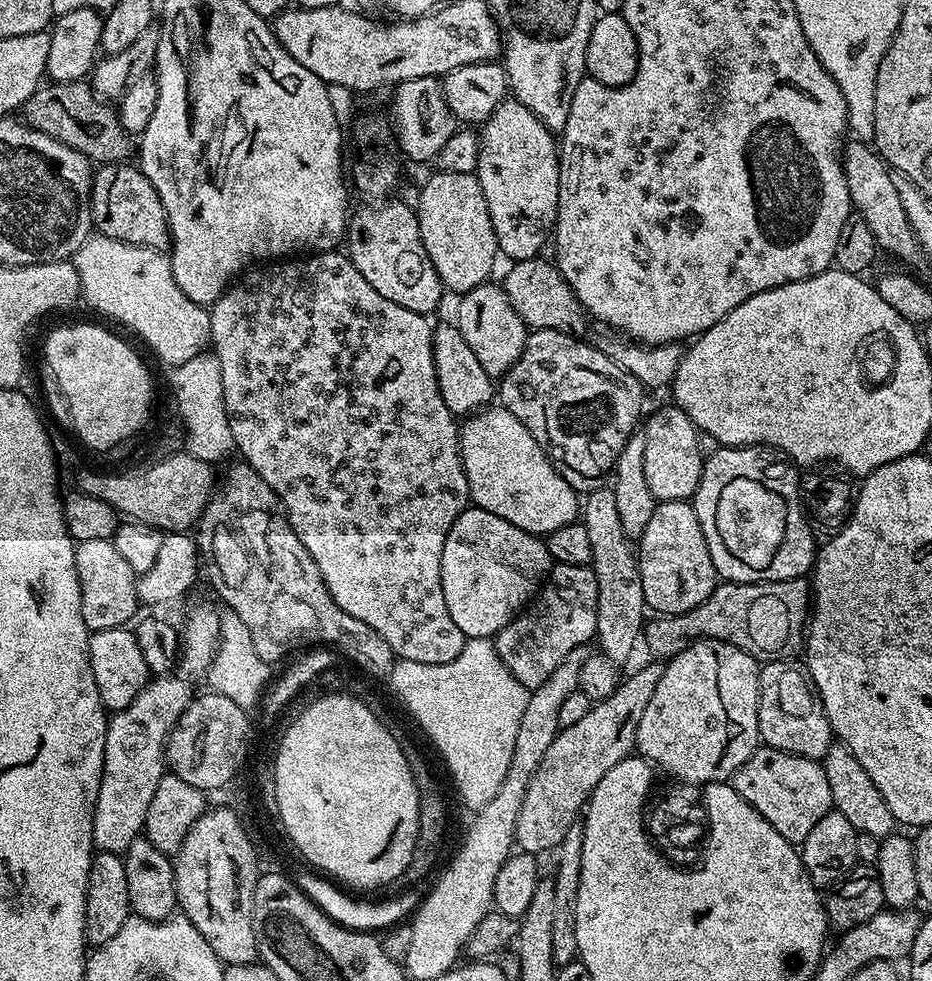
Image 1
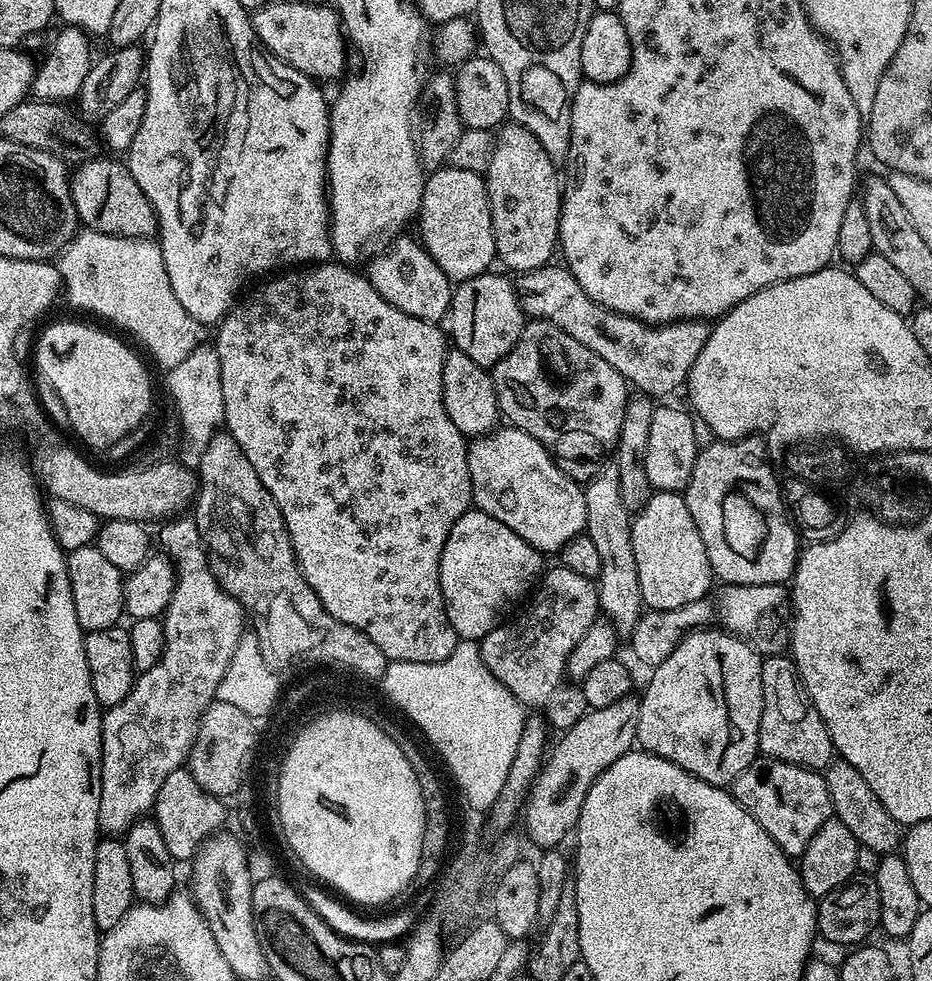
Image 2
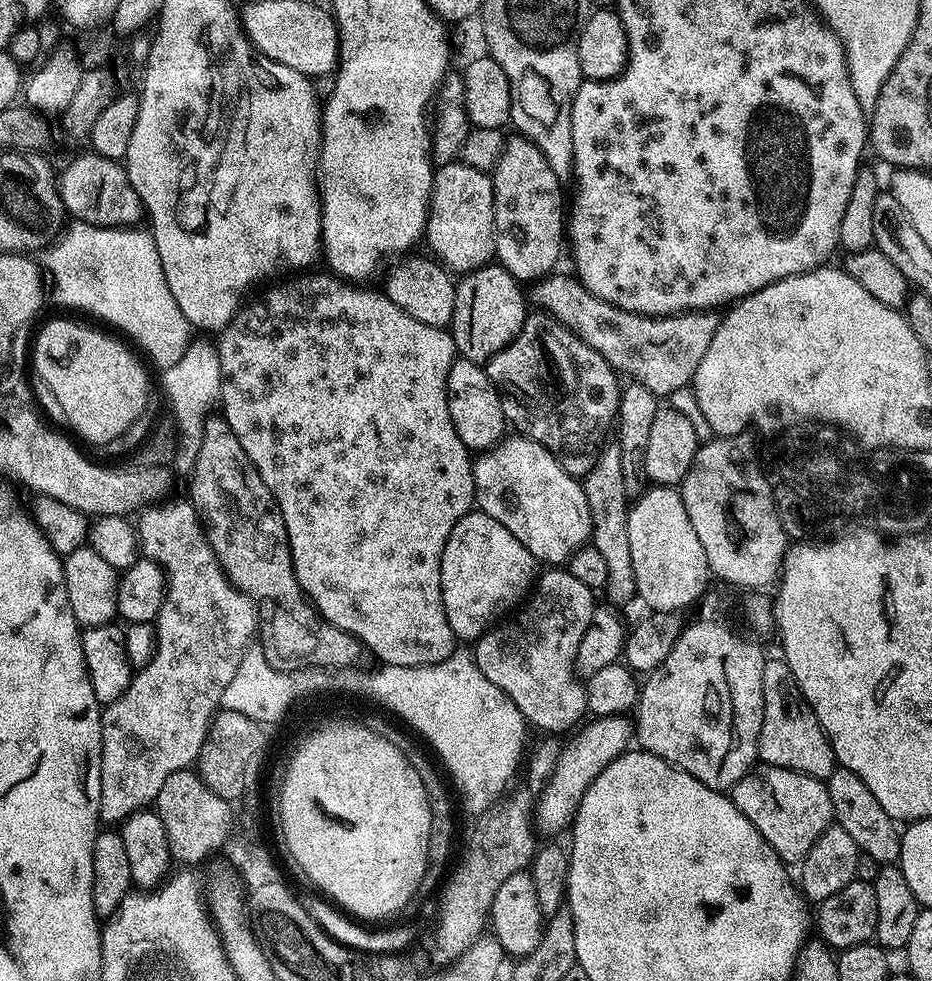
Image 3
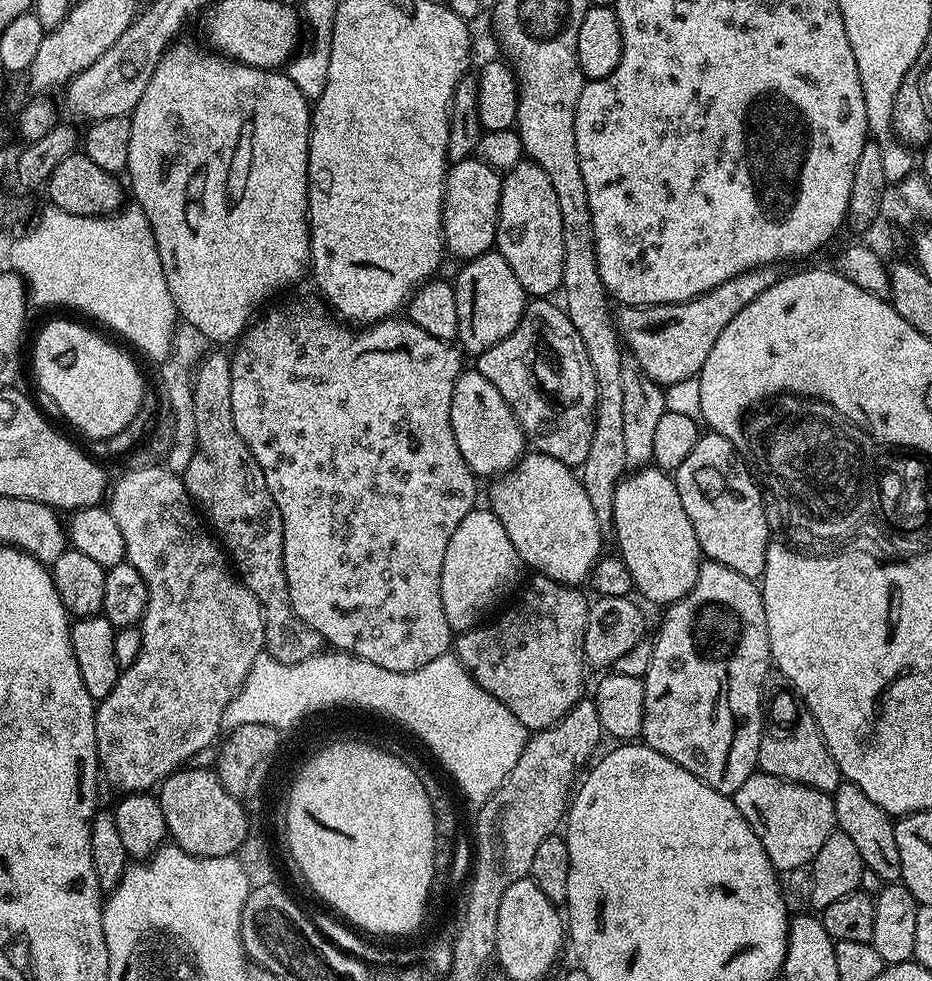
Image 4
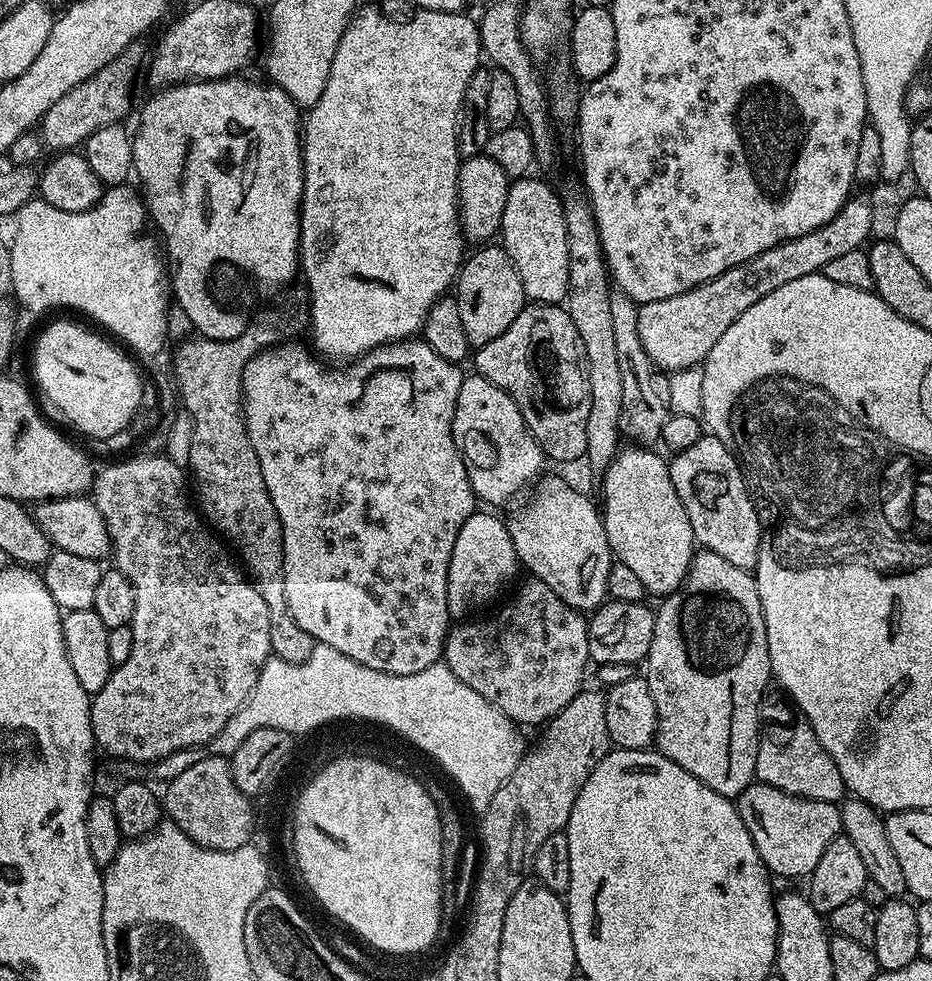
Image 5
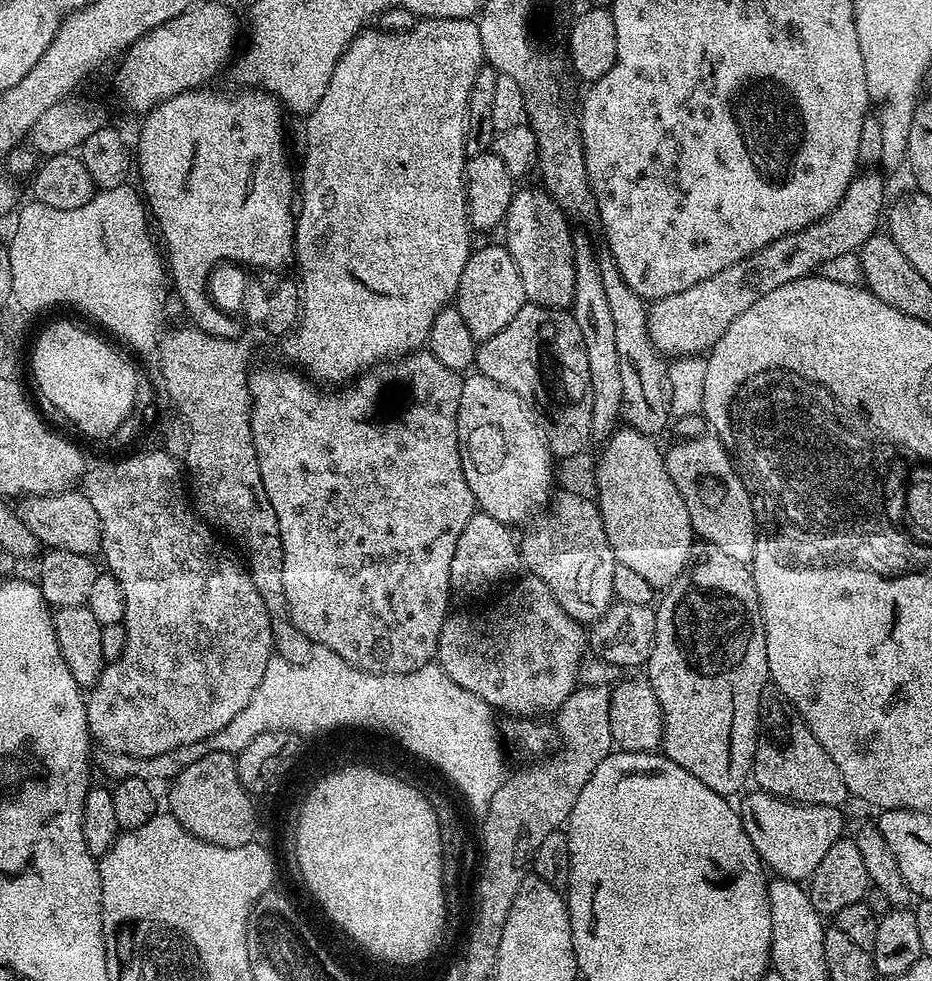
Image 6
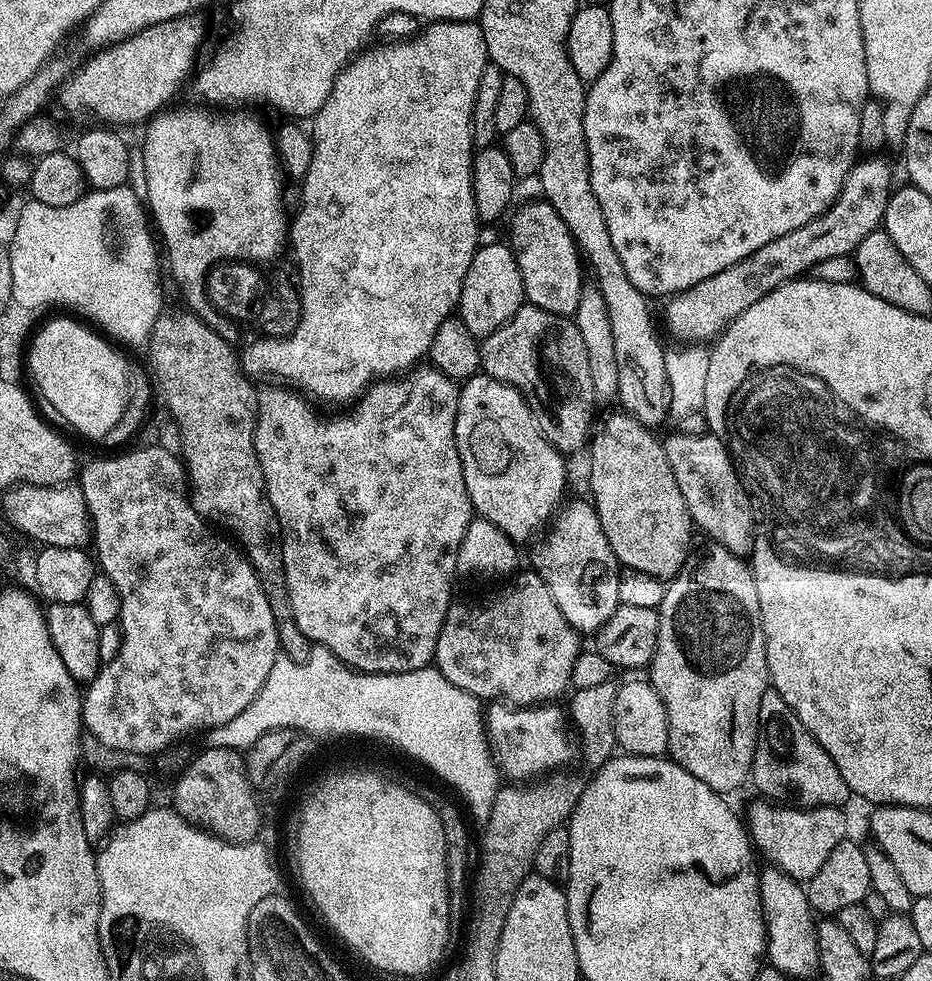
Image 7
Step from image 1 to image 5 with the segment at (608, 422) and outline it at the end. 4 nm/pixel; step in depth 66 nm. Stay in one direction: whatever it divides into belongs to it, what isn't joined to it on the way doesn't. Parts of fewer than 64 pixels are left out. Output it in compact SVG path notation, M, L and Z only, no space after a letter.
M525 303L509 328L498 334L494 342L475 349L474 360L475 356L475 371L514 398L524 425L532 431L540 451L549 461L584 456L590 378L582 338L578 338L578 326L574 326L567 307Z

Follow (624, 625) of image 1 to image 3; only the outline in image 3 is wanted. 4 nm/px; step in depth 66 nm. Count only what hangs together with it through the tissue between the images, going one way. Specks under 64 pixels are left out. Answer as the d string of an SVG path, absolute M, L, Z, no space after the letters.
M608 443L597 451L594 466L584 475L582 483L586 494L586 506L590 506L592 519L590 544L598 550L598 554L602 554L606 566L610 569L606 595L613 600L609 600L613 605L621 606L620 604L636 596L634 566L630 562L630 534L626 531L630 497L626 490L626 482L622 478L622 450L619 444Z

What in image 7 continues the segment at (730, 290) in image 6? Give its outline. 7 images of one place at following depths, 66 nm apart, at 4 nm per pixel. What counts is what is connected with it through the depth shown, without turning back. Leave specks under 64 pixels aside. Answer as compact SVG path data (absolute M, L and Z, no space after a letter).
M880 154L869 155L872 156L869 160L857 159L846 174L838 198L821 216L806 222L806 226L798 226L798 230L790 230L790 234L782 234L782 238L774 238L774 242L766 242L766 246L754 250L754 254L742 258L742 262L671 297L667 301L668 309L664 312L669 326L684 336L685 341L711 341L733 320L750 310L754 302L778 286L811 273L812 268L818 266L818 262L826 262L826 258L852 256L862 238L883 225L888 198L894 191L892 168L876 155Z

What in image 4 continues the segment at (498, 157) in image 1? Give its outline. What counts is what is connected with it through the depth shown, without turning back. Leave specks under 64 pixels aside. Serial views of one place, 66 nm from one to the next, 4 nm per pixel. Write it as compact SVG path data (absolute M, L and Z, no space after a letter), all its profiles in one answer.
M525 158L520 163L514 165L509 171L503 173L500 182L500 217L496 223L496 242L495 251L502 254L502 258L506 258L506 262L510 262L510 270L514 270L514 278L518 278L518 282L522 282L522 290L532 298L548 298L553 294L559 293L562 288L562 266L564 265L564 231L562 230L562 210L558 210L558 194L554 194L554 186L550 186L550 178L546 174L546 170L542 170L542 166L532 163L531 160Z

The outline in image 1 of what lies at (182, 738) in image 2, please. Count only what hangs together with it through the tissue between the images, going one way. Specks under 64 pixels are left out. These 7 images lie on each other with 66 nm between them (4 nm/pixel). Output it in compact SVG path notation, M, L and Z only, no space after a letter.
M200 604L188 612L184 620L184 632L179 637L177 674L160 674L149 679L148 685L134 698L130 706L115 713L108 721L104 765L98 786L98 802L94 806L92 843L101 852L123 854L141 835L146 822L146 810L150 810L150 798L158 790L158 782L166 775L164 745L180 715L194 698L192 679L203 677L212 664L220 641L220 612L208 604Z

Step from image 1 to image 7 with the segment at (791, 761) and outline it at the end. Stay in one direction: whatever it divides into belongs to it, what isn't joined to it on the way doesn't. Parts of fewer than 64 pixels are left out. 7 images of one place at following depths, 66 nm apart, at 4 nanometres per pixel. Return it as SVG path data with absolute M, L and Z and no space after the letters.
M756 798L749 806L746 822L755 849L768 858L767 863L801 882L814 878L826 858L830 858L834 846L849 835L840 808L789 808L763 798Z

